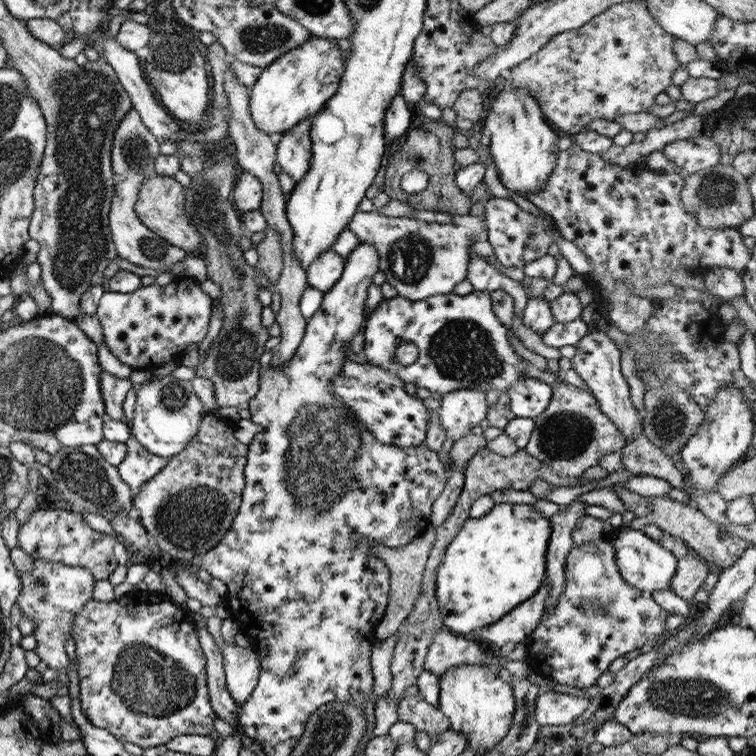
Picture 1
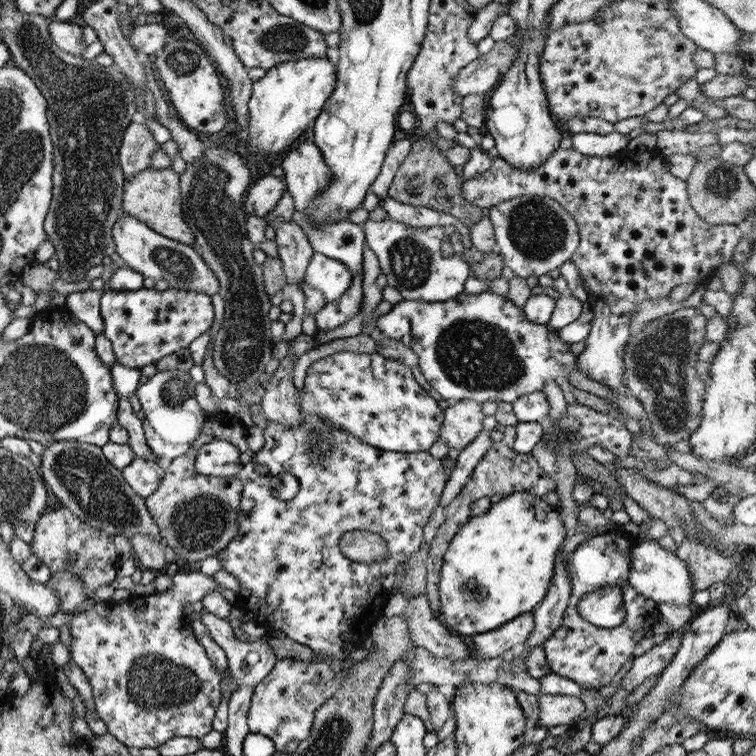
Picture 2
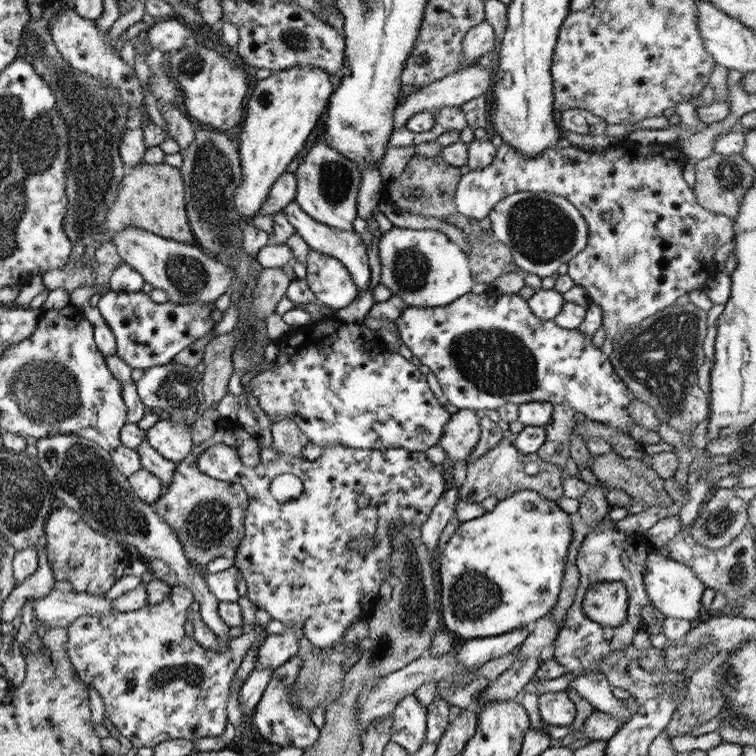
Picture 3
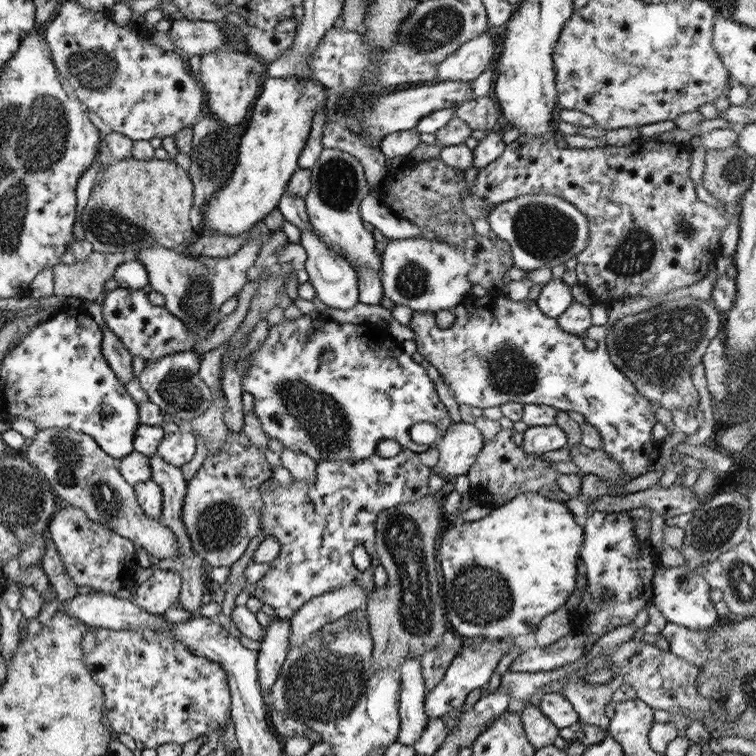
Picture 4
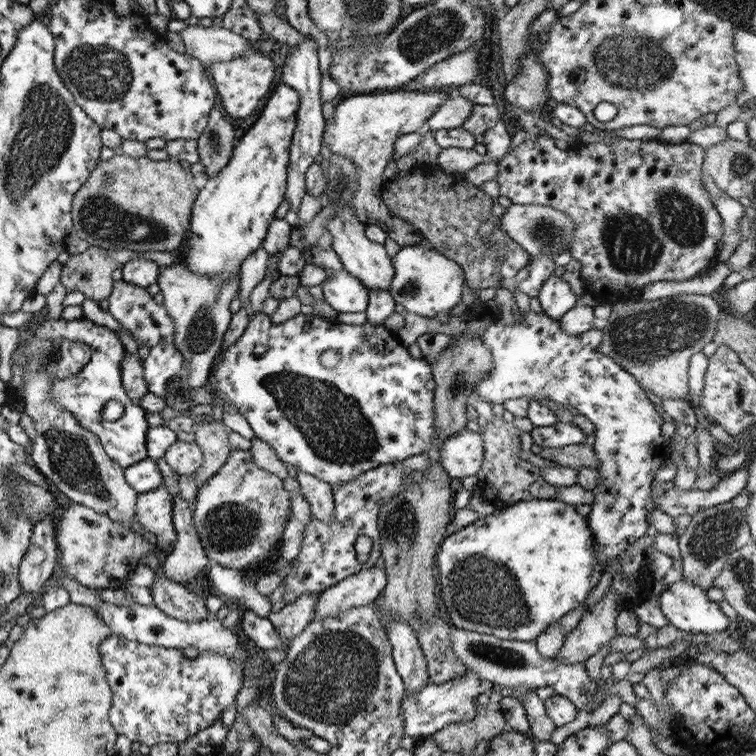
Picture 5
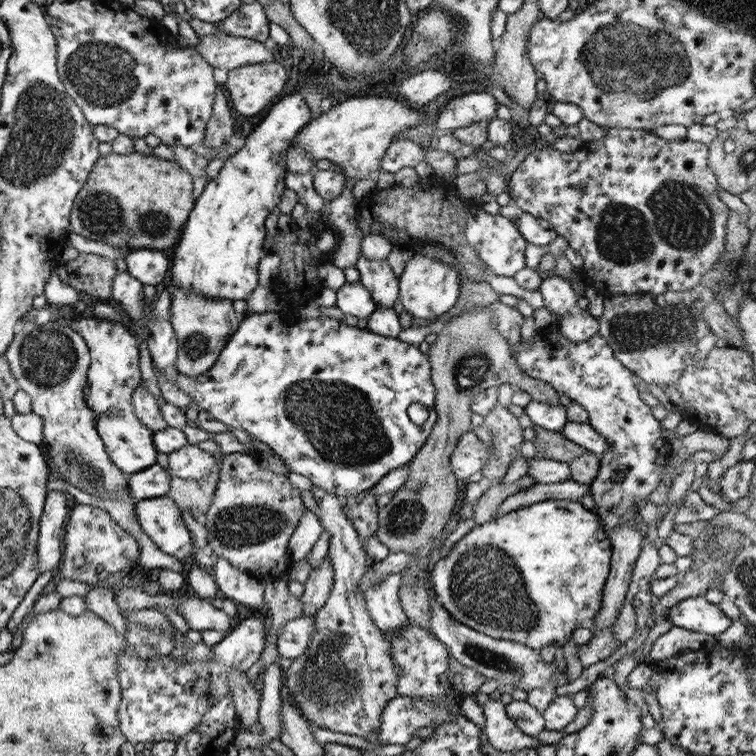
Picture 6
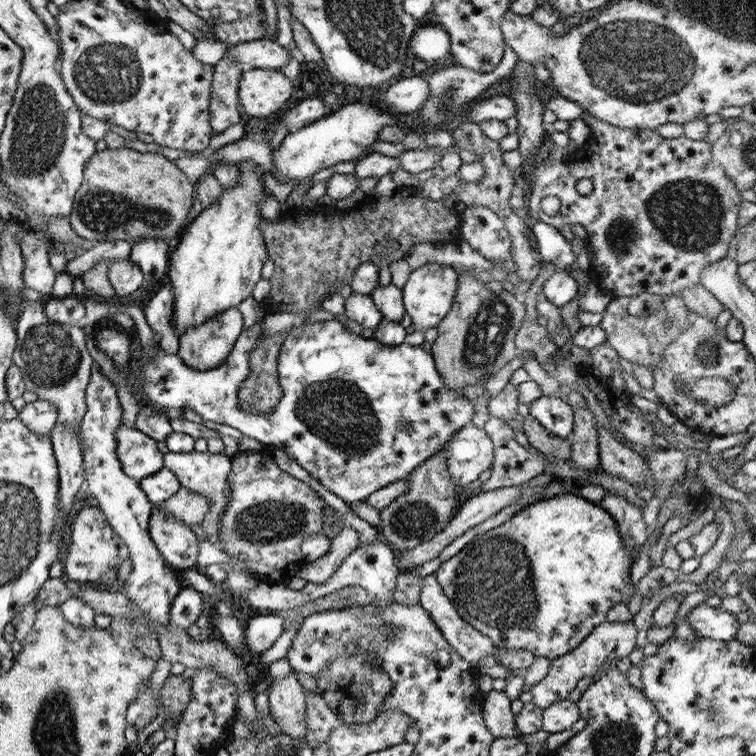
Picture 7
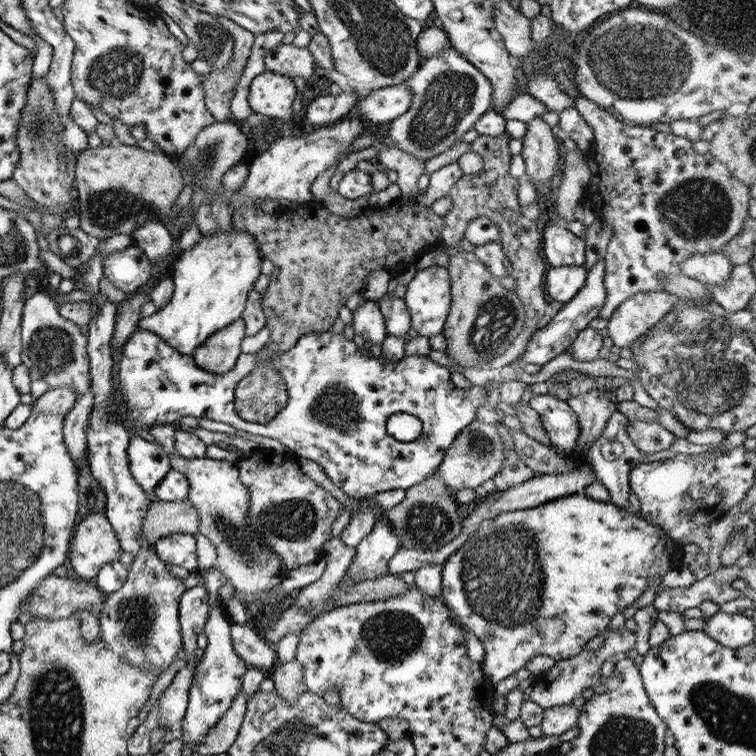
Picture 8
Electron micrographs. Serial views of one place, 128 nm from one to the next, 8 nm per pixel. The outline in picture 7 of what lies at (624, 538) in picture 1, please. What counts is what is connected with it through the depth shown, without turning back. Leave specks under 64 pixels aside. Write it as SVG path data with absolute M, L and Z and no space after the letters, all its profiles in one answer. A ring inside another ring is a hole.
M699 603L691 608L684 620L697 637L729 642L735 639L735 632L739 628L734 614L721 607L709 607Z

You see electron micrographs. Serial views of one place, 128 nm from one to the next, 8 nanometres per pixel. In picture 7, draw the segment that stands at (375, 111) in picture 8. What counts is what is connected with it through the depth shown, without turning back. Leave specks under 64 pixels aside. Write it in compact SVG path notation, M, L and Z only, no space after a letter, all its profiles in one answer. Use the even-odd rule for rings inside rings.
M413 75L412 77L402 77L395 81L392 85L387 88L385 92L385 97L379 103L379 108L384 111L400 112L400 113L410 113L414 110L419 110L419 107L427 101L427 81L421 79L418 75Z

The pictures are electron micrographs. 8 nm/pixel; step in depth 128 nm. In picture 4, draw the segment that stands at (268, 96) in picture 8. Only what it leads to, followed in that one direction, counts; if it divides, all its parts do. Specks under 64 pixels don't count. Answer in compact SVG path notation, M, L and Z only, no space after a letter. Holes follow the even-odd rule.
M210 52L202 55L192 55L185 60L190 77L197 80L203 98L207 104L208 114L224 122L229 127L243 122L245 114L251 110L257 92L261 88L261 75L265 64L256 57L235 54L235 52Z

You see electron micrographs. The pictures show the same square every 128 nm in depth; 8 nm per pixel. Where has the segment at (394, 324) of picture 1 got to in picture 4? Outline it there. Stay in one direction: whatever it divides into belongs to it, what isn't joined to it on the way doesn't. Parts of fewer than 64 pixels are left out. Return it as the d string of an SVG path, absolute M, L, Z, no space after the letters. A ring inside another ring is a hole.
M488 292L481 297L468 295L462 302L456 304L449 310L451 314L453 314L454 320L451 326L447 328L440 328L437 326L434 313L415 311L412 311L411 313L408 328L413 331L417 354L421 354L433 368L436 368L437 372L440 374L440 381L442 381L443 384L446 384L449 394L458 404L465 404L465 406L473 406L473 408L480 408L482 410L483 408L491 408L491 406L499 406L505 402L518 402L523 405L545 405L551 406L551 408L557 410L574 410L575 412L579 412L579 414L583 416L584 422L591 424L591 426L597 430L597 434L599 434L599 438L601 438L600 449L607 454L611 460L617 462L617 464L623 468L623 473L621 473L619 479L608 482L609 489L607 490L607 494L609 494L609 496L625 496L625 494L619 491L619 486L623 486L632 479L644 474L647 465L648 468L651 468L649 464L658 456L660 446L659 444L654 443L650 436L651 430L656 422L653 412L651 411L650 401L643 398L643 395L635 390L633 383L628 378L625 378L625 376L611 364L608 352L604 346L604 326L591 325L587 330L584 330L579 334L569 334L567 331L559 328L555 318L549 318L547 315L541 314L535 301L532 301L529 298L515 302L507 296L505 298L503 298L503 296L497 296L497 298L493 298L493 313L491 313L491 294L488 294Z

